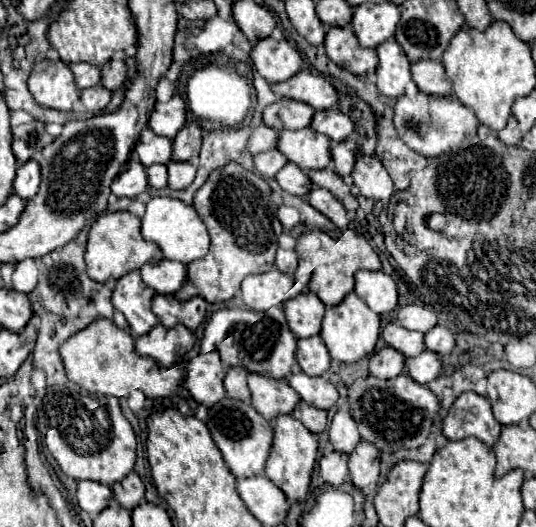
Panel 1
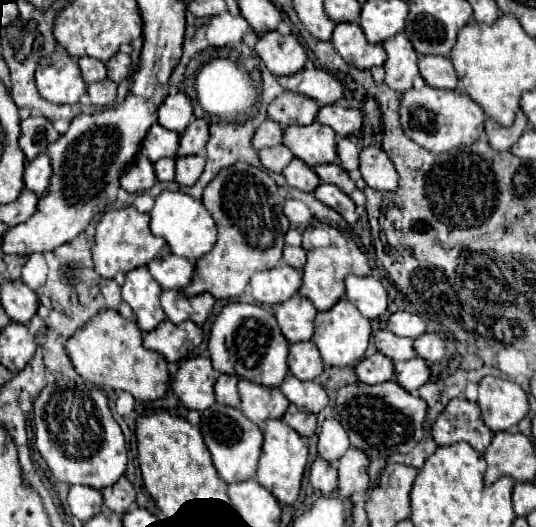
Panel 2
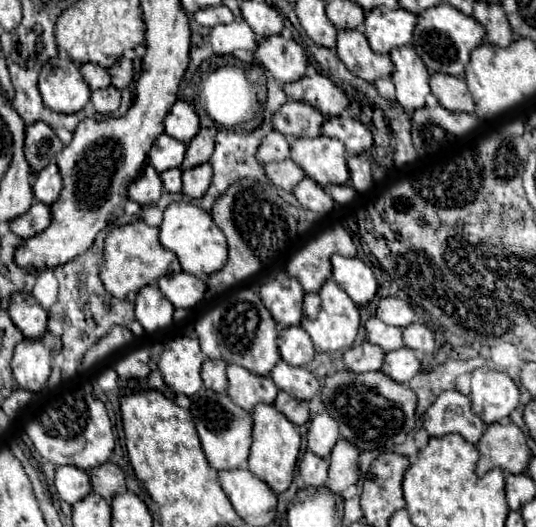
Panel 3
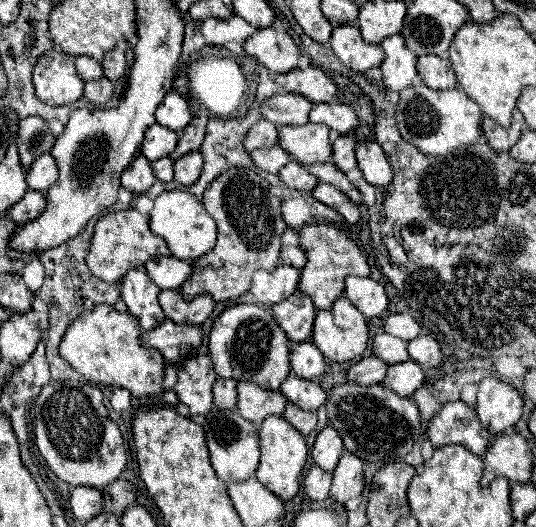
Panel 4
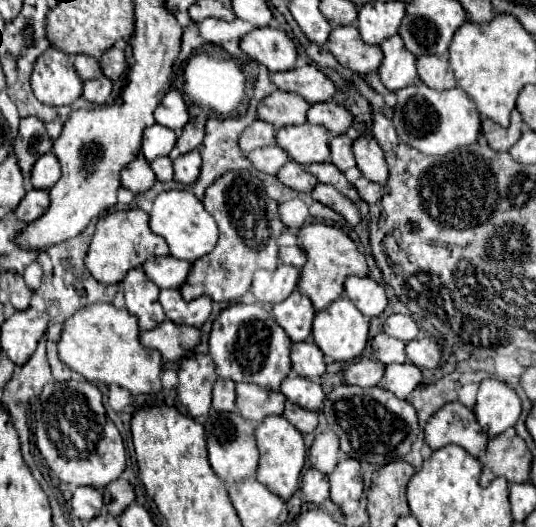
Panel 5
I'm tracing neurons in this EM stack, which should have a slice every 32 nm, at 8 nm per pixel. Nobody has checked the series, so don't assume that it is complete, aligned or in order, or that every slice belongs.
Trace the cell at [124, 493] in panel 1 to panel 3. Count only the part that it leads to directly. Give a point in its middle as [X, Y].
[106, 481]

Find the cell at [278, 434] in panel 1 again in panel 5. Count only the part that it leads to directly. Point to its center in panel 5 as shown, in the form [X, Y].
[282, 448]

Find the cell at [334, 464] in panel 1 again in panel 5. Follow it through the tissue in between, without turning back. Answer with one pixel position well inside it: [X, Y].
[316, 485]

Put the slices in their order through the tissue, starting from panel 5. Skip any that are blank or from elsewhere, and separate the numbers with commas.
5, 4, 3, 2, 1

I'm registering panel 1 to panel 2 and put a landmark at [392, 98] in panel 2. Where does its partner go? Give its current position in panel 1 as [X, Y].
[383, 103]

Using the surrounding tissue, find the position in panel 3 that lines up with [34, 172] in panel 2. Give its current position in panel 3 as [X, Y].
[41, 182]

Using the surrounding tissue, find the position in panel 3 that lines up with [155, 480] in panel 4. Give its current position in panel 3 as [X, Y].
[144, 464]

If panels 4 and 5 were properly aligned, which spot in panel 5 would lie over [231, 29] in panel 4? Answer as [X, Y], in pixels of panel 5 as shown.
[231, 29]

